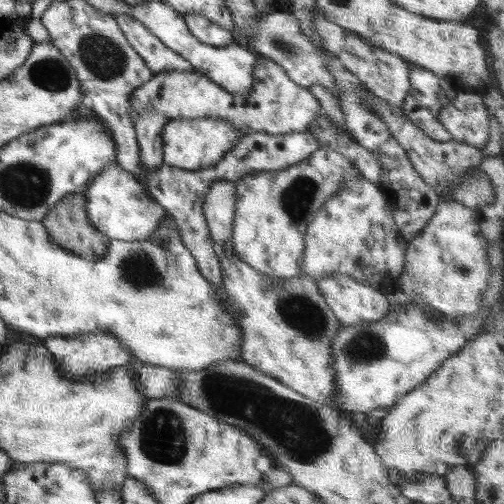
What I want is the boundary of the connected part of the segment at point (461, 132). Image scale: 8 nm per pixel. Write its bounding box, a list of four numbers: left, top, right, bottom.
[439,89,490,148]

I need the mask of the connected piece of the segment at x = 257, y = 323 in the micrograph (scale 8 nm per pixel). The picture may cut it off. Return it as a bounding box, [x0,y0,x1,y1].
[218,254,344,405]

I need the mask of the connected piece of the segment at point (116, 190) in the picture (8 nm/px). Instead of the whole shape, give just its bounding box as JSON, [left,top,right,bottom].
[83,164,167,242]

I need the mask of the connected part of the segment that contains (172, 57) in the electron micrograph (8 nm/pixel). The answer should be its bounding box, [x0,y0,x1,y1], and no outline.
[113,14,196,74]

